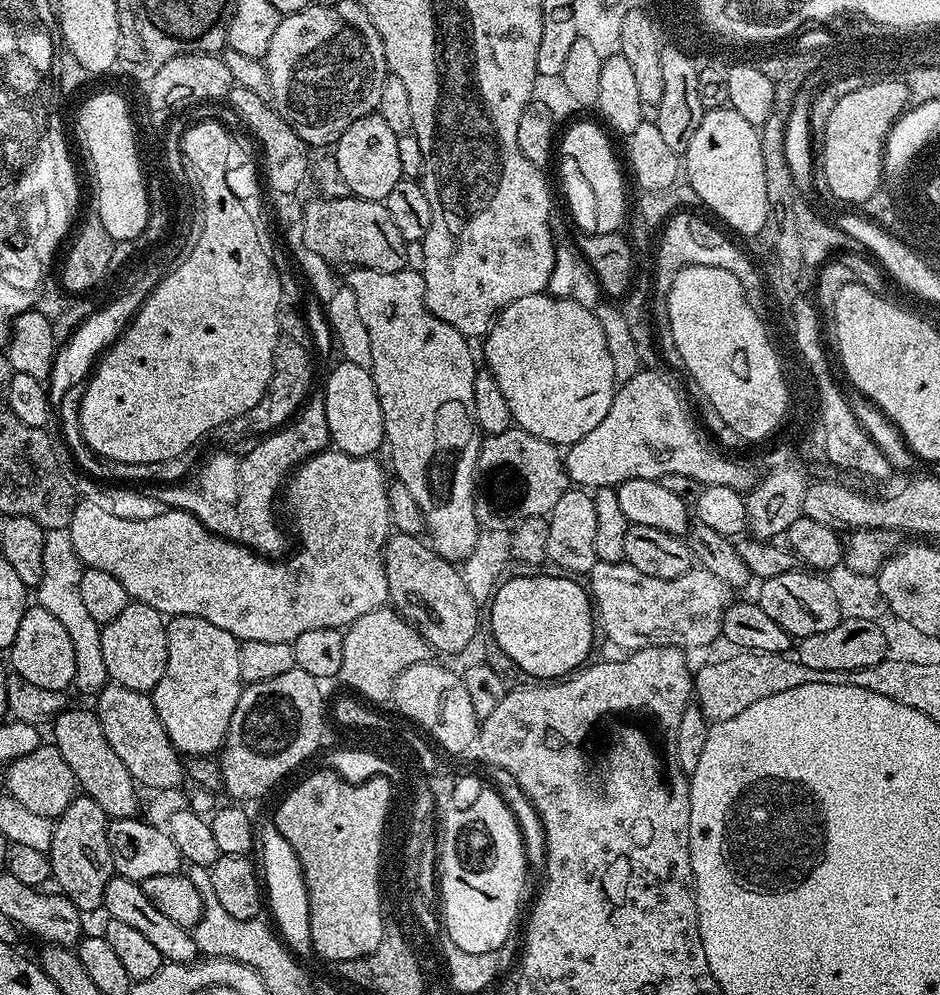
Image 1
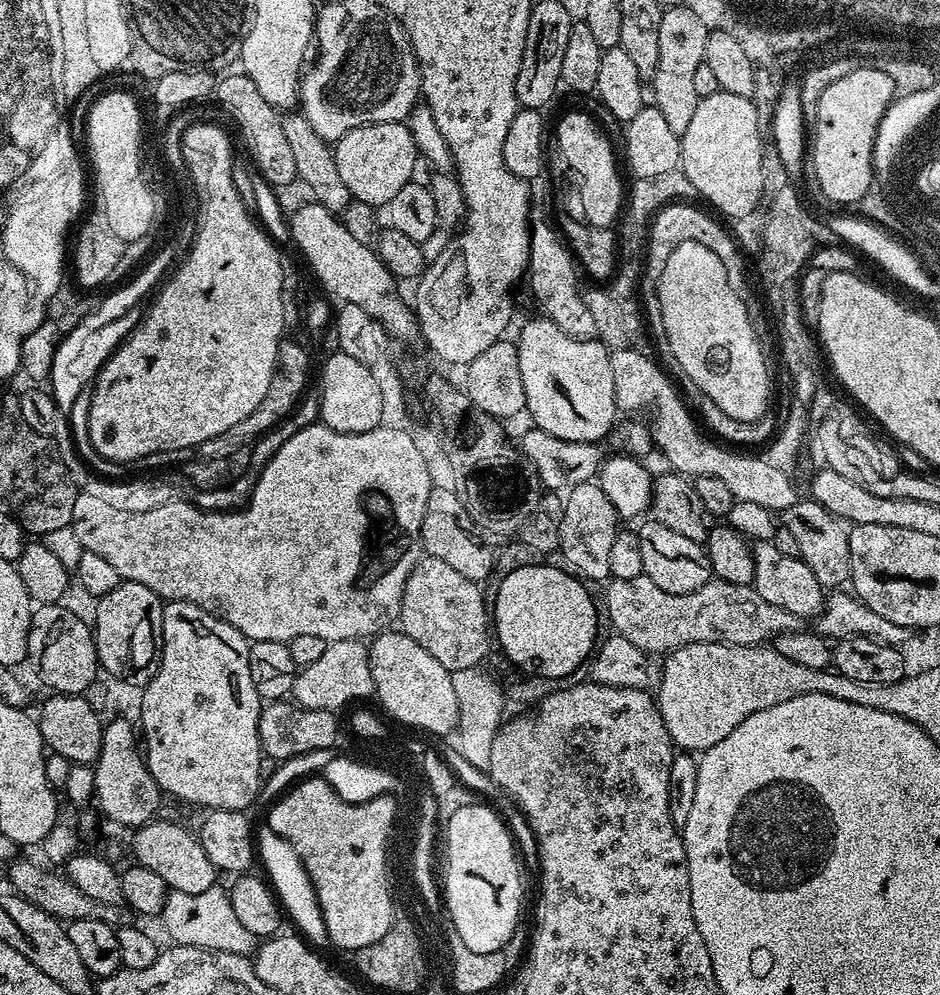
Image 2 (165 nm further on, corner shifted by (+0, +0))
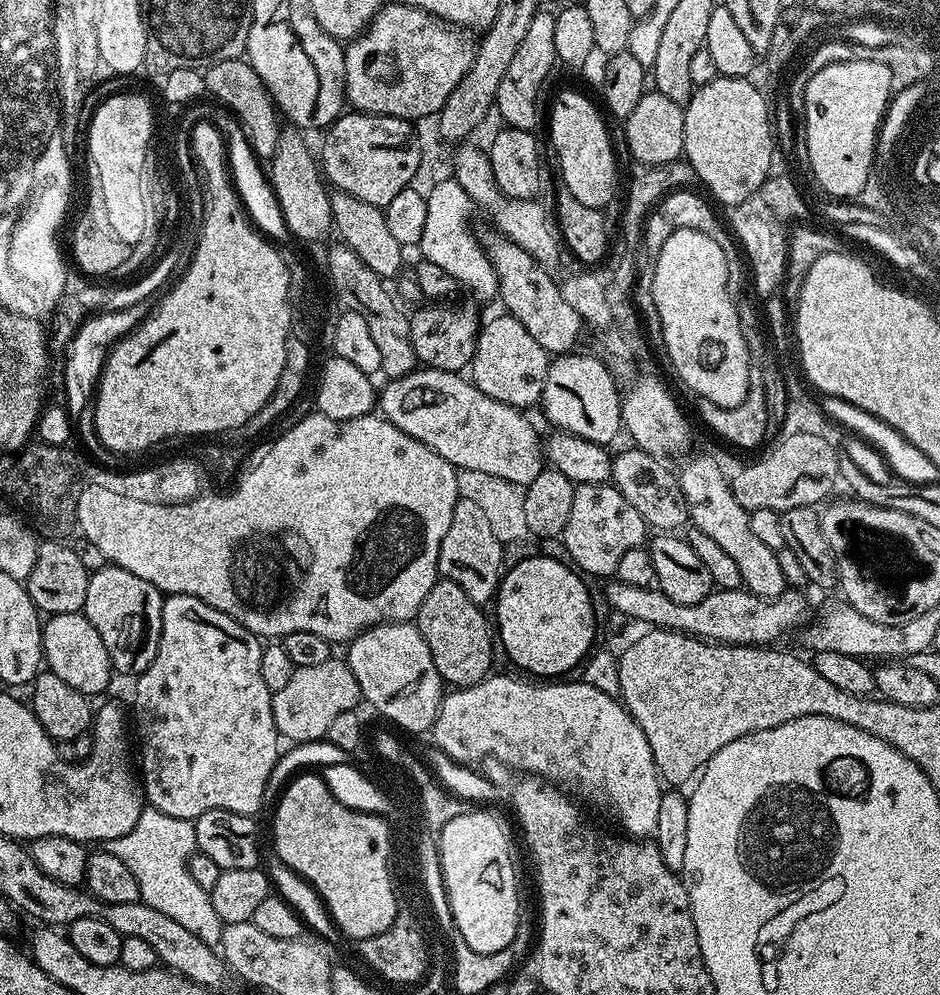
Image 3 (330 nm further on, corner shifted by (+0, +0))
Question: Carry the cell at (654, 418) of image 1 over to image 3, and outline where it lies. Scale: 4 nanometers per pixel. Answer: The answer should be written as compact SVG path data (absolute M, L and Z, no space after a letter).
M427 366L417 367L416 371L406 374L400 380L388 380L385 388L378 392L378 412L398 430L410 434L418 442L422 442L430 450L434 450L446 462L453 464L457 470L482 470L482 474L490 474L502 478L506 482L527 485L538 478L542 471L542 436L532 429L525 413L519 408L511 408L478 390L471 379L460 372L447 372Z

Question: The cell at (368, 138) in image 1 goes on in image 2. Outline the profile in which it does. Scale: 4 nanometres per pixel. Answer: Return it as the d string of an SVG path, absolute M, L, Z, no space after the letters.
M407 123L358 126L335 141L334 151L338 174L342 174L342 182L346 182L346 190L350 190L353 201L371 204L380 210L402 190L402 186L413 183L418 153Z

